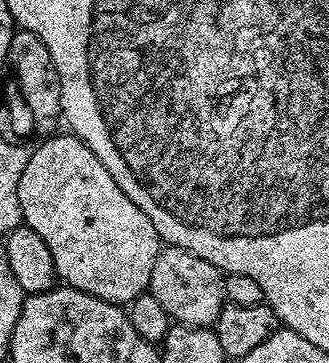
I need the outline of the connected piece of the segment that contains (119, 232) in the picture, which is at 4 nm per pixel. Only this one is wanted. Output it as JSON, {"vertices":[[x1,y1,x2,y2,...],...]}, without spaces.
{"vertices":[[62,133,56,138,49,139,48,142,41,143,39,147,36,145,31,151,29,164,25,164,25,172,21,172,21,180,17,184,17,196,21,204,23,222,29,228,33,228,33,232,37,232,37,236,41,236,41,240,45,240,45,244,49,244,49,252,53,256,56,275,66,285,77,288,81,292,89,292,89,296,97,296,101,300,130,304,137,296,148,293,153,276,153,264,161,249,159,233,157,228,153,228,153,220,149,220,149,216,145,216,145,212,141,212,141,208,137,208,137,204,133,204,133,200,129,200,129,196,125,196,125,192,121,192,121,188,117,188,117,180,113,180,113,176,109,176,105,164,101,164,101,160,97,160,97,156,93,156,90,148,74,134]]}

